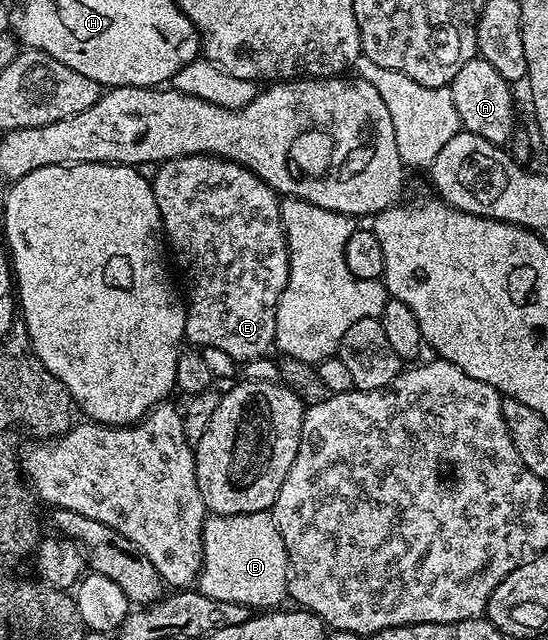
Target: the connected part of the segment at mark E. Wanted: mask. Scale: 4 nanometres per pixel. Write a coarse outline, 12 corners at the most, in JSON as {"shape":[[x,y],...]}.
{"shape":[[239,161],[150,180],[187,344],[265,356],[288,282],[281,198]]}

